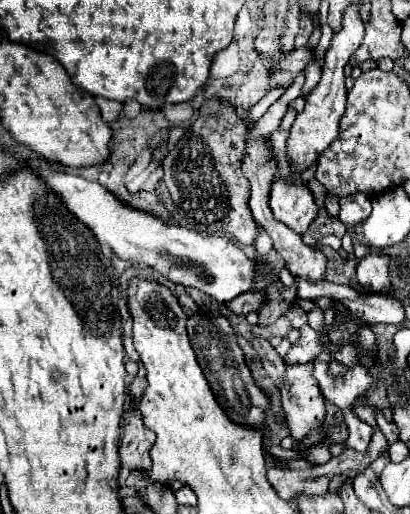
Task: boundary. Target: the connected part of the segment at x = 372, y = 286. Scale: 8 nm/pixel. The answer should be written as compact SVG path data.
M381 252L367 254L357 266L359 284L367 286L371 292L381 292L389 286L389 264L391 256Z

